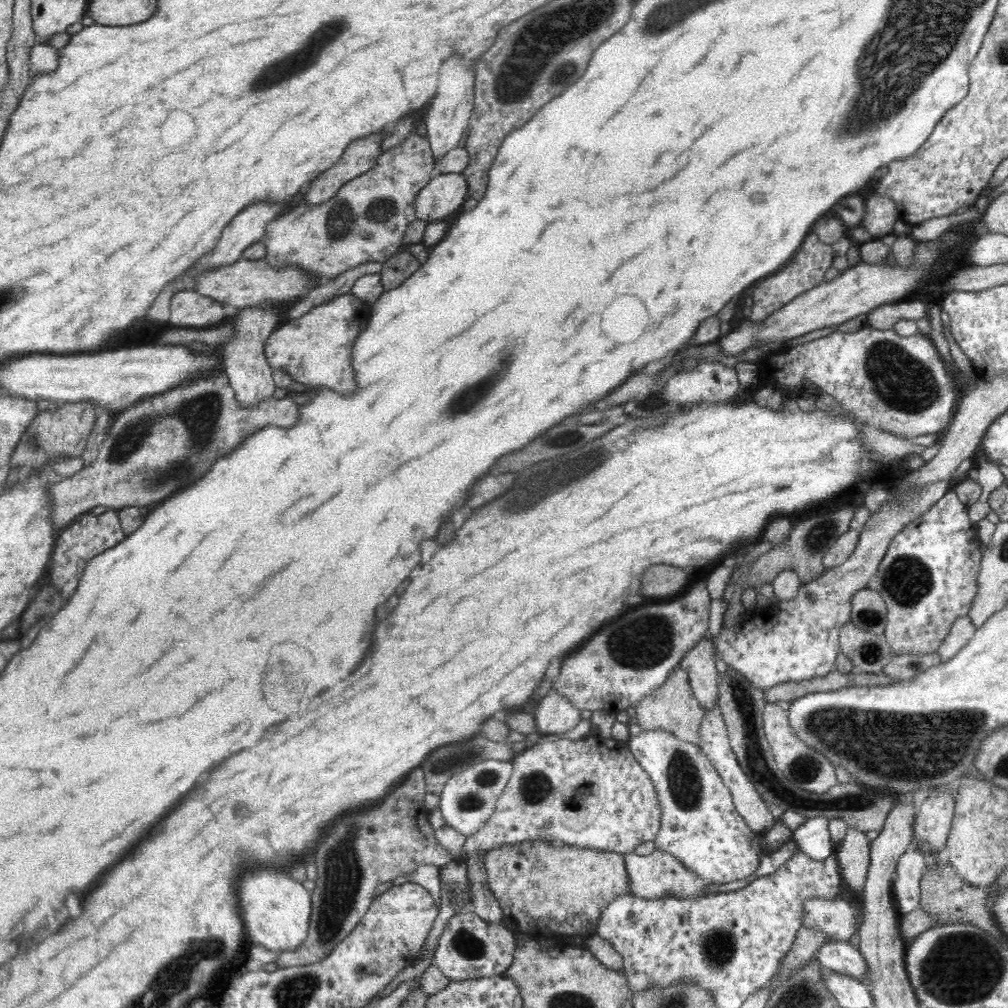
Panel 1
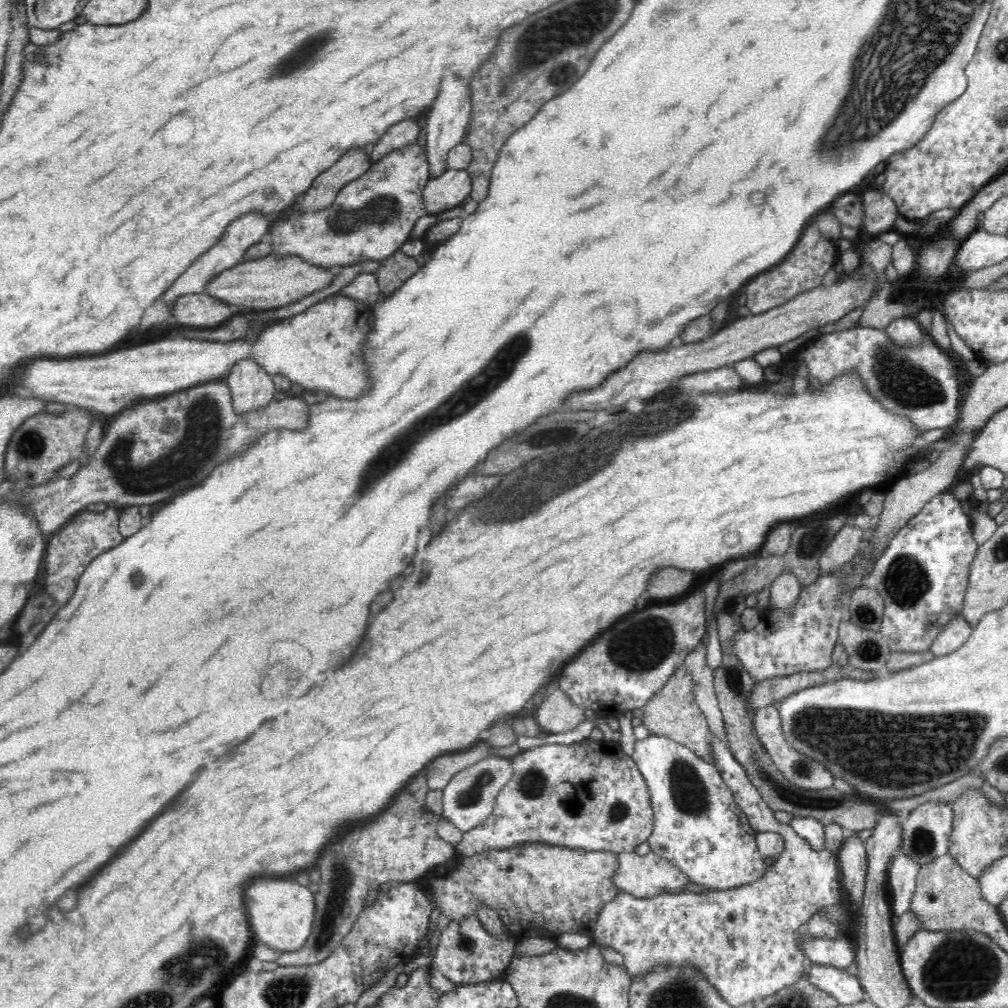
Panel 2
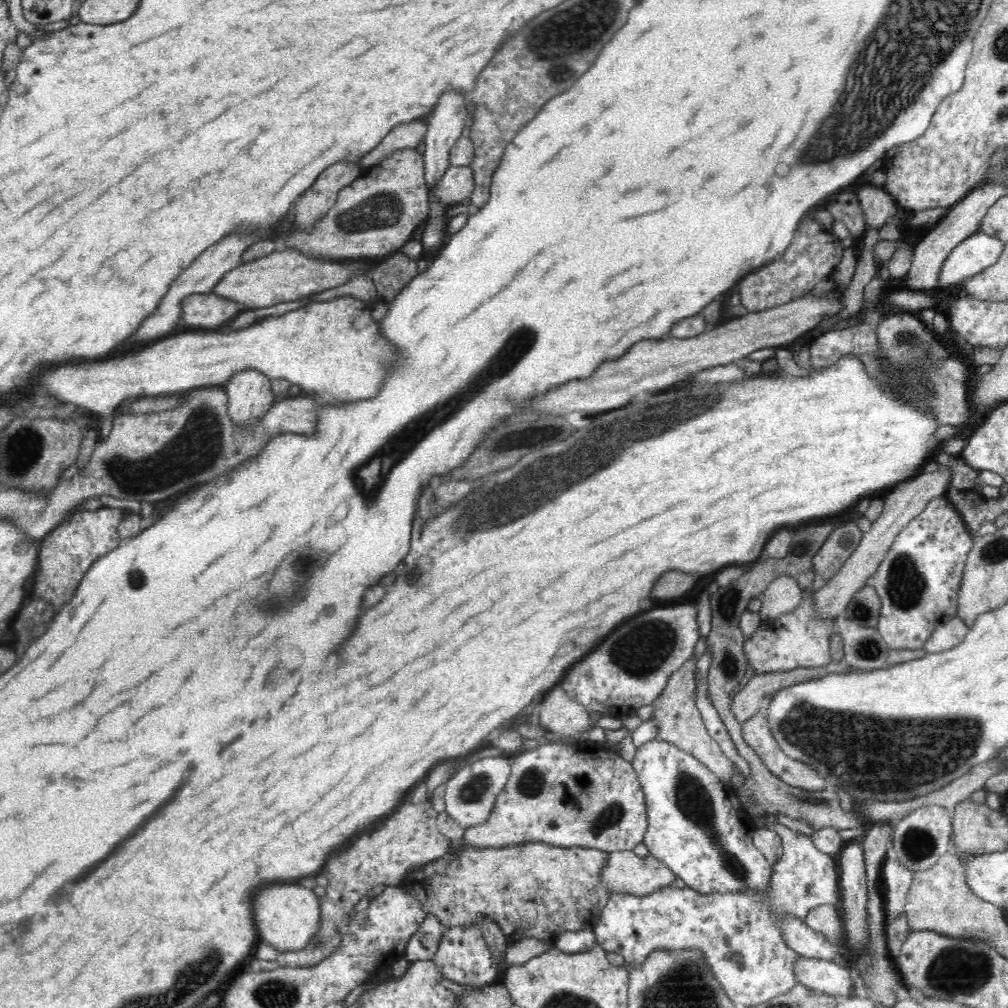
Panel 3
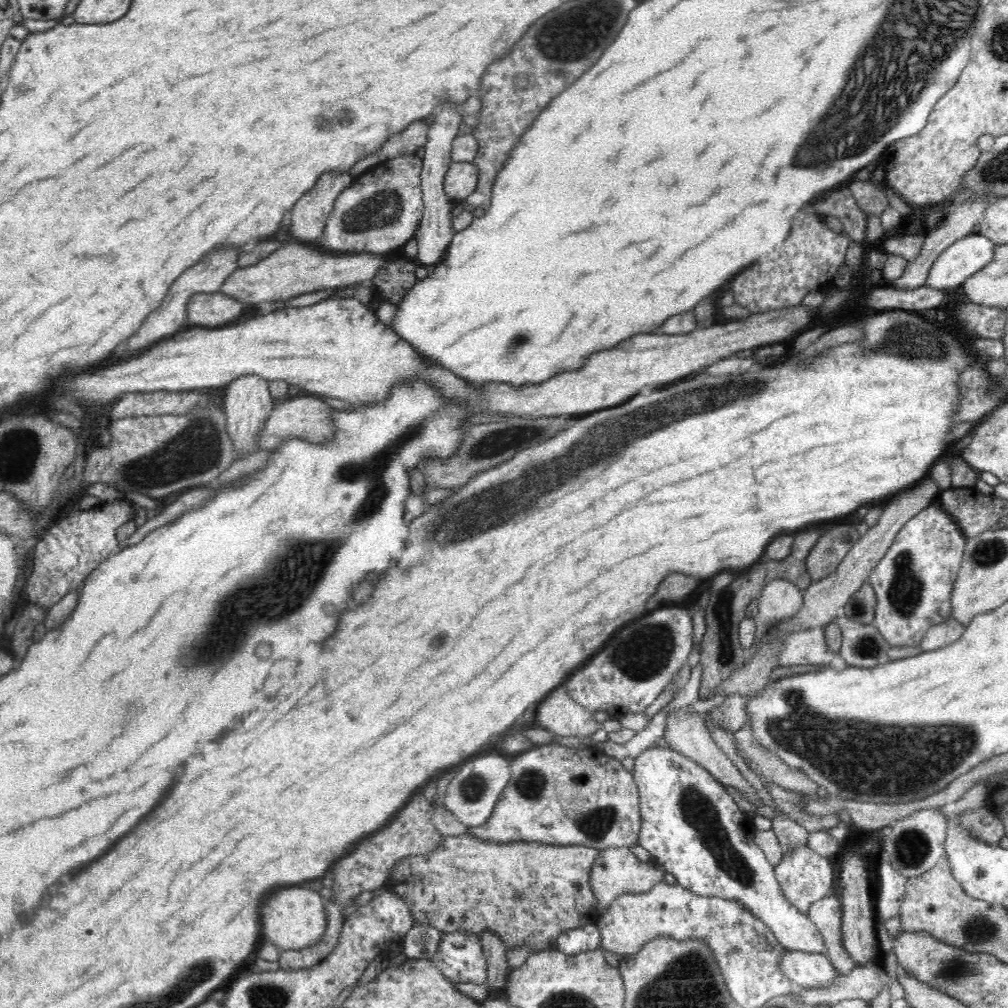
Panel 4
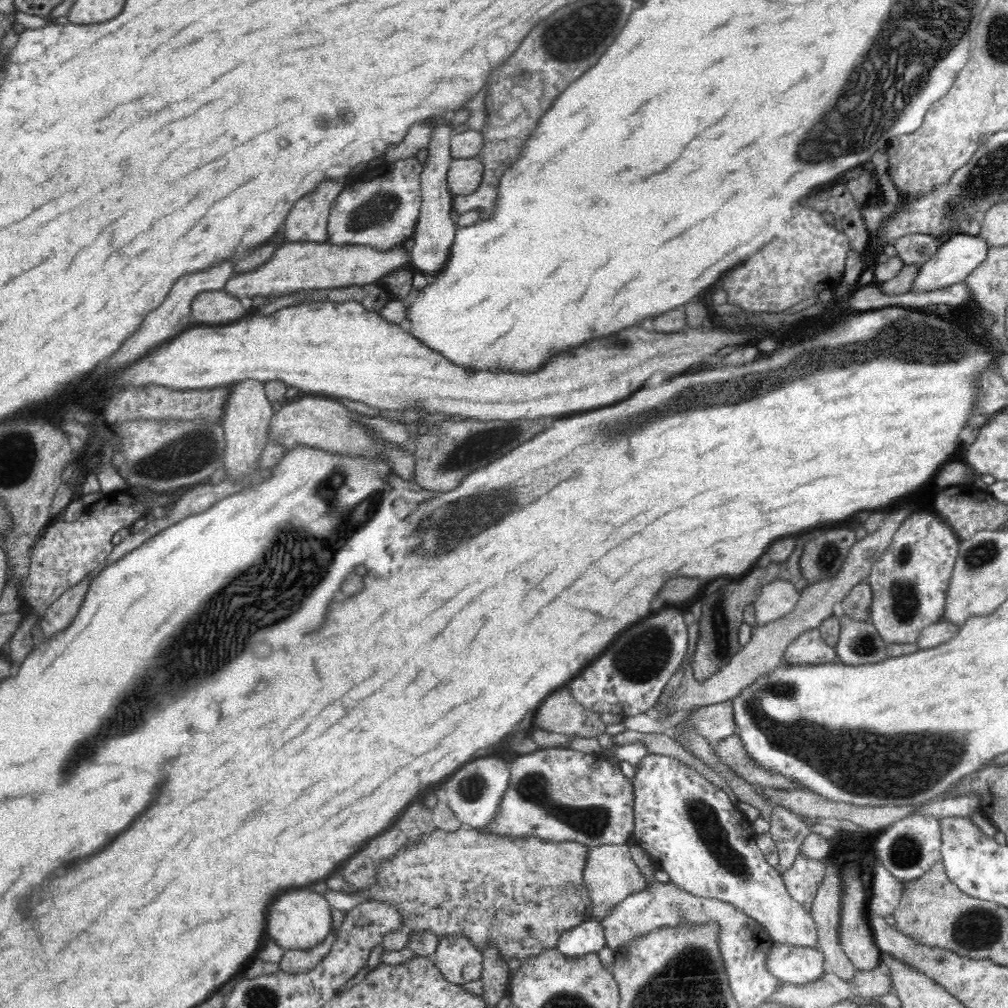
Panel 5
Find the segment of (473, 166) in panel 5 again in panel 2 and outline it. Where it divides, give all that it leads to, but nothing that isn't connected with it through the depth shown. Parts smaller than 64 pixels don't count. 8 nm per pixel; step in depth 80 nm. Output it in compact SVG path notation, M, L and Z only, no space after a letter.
M446 169L438 178L431 178L422 192L428 214L437 214L455 206L462 206L471 193L470 173L464 170Z

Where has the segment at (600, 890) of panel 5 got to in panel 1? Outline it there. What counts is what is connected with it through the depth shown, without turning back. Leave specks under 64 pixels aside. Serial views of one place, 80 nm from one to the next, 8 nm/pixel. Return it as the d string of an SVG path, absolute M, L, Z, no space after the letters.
M657 849L648 856L638 856L636 853L625 853L626 871L628 871L628 889L633 896L642 899L655 898L702 898L707 896L706 886L712 886L712 882L698 877L696 873L684 867L670 852Z

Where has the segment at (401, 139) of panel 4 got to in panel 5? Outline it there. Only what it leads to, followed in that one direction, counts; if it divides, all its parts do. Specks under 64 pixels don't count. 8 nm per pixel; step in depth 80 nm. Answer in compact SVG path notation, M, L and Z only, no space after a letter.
M414 124L408 134L404 136L404 141L398 145L390 146L386 152L384 152L384 160L389 163L396 162L396 160L402 160L408 157L414 157L418 154L418 150L427 148L432 141L432 132L434 132L434 126L430 124Z

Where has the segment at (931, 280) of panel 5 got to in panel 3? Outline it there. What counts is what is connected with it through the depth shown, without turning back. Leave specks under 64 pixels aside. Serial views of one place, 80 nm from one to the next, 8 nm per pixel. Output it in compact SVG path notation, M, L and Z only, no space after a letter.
M979 230L968 236L952 249L938 273L937 286L945 287L960 283L968 276L974 276L992 266L1005 242Z

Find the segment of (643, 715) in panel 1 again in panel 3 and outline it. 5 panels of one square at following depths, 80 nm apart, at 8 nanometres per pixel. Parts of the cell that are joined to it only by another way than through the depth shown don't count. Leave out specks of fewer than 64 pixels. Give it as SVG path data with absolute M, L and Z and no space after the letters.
M688 659L670 678L660 696L652 702L654 712L651 716L658 725L658 738L675 744L684 752L691 754L706 765L722 782L730 785L732 778L736 778L736 767L733 762L721 751L720 745L710 736L701 712L695 704L694 690L696 663Z

